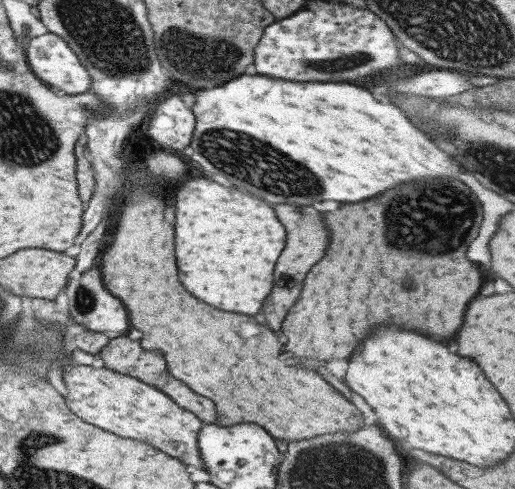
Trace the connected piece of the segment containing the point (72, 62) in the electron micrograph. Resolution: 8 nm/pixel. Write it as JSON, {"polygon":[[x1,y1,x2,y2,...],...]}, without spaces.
{"polygon":[[46,32,31,37,25,55,34,74,50,87,57,86,67,95,84,94,91,87,92,79,88,69,80,62,68,43,58,35]]}

